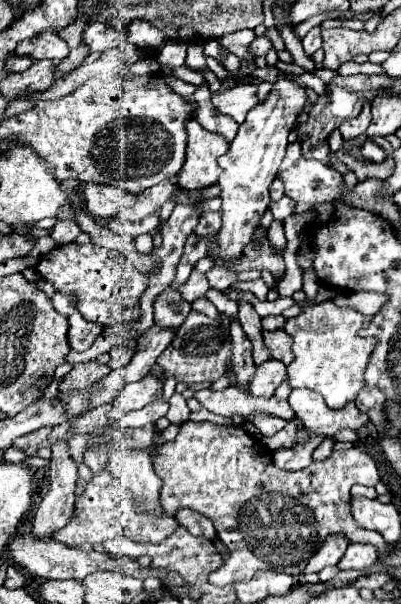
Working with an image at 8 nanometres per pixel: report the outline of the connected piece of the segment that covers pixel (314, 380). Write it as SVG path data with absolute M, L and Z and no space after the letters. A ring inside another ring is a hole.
M333 301L305 307L297 317L287 319L285 331L293 339L295 361L287 367L289 385L313 389L323 395L329 409L341 409L351 403L359 389L363 389L363 371L377 341L373 337L359 337L359 329L367 327L371 317L361 315L351 307L337 307Z

